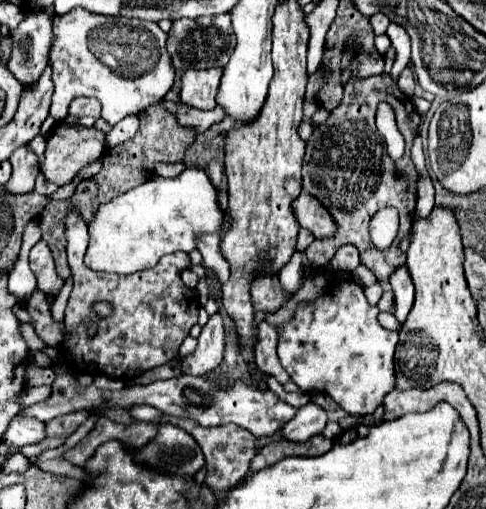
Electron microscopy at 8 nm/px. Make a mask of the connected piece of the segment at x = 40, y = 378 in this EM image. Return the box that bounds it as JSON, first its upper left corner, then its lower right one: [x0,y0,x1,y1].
[25,365,56,387]

